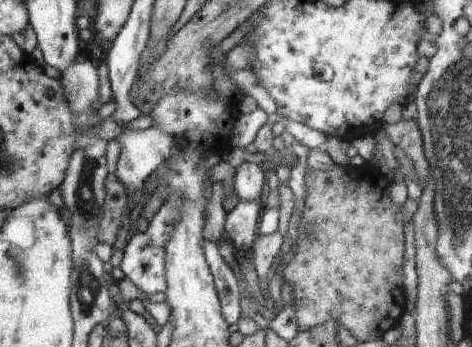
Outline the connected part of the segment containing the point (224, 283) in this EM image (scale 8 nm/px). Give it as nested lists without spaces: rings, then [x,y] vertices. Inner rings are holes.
[[[203,241],[203,255],[209,265],[209,271],[214,279],[214,286],[220,301],[223,319],[229,325],[237,323],[240,316],[241,301],[235,273],[220,256],[217,243]]]

